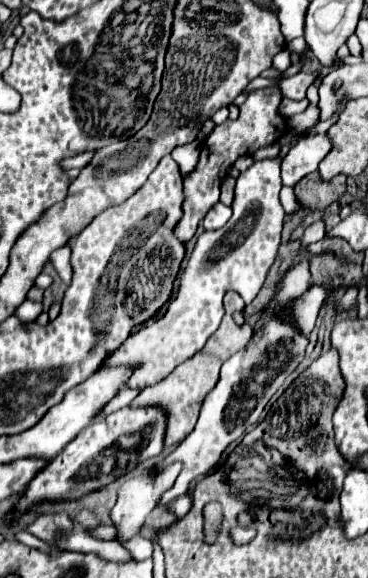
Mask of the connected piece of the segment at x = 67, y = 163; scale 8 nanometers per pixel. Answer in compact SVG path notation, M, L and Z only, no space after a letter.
M83 152L83 154L75 156L75 158L63 160L63 168L65 170L69 170L69 168L85 168L91 162L91 158L93 158L93 152Z

